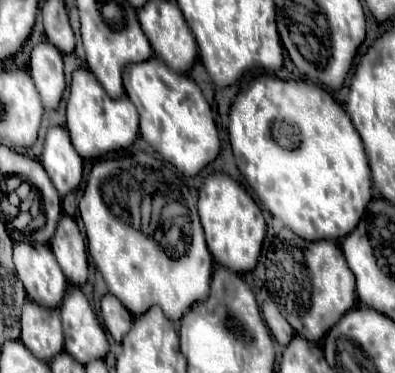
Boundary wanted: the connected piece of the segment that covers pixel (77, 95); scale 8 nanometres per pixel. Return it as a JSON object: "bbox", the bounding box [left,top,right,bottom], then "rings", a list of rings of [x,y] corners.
{"bbox":[67,69,139,159],"rings":[[[77,69],[71,81],[71,95],[67,101],[67,131],[75,151],[83,159],[95,159],[105,153],[127,149],[139,135],[139,113],[135,105],[123,95],[121,99],[109,99],[95,75],[87,69]]]}

